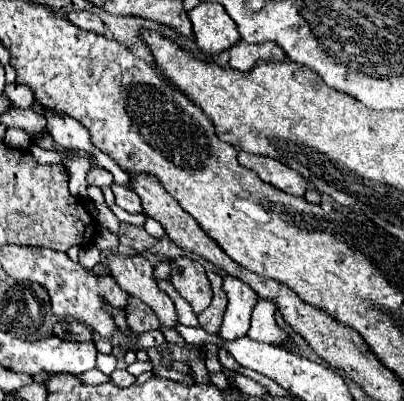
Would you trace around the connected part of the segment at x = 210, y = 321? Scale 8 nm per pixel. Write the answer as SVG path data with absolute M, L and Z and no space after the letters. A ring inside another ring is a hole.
M203 260L205 270L207 270L207 278L211 282L213 288L213 302L209 304L209 308L205 308L199 314L199 320L203 322L203 330L209 334L217 334L223 322L223 314L227 308L227 294L223 292L223 276L219 272L215 272L217 268L213 268L207 260Z

